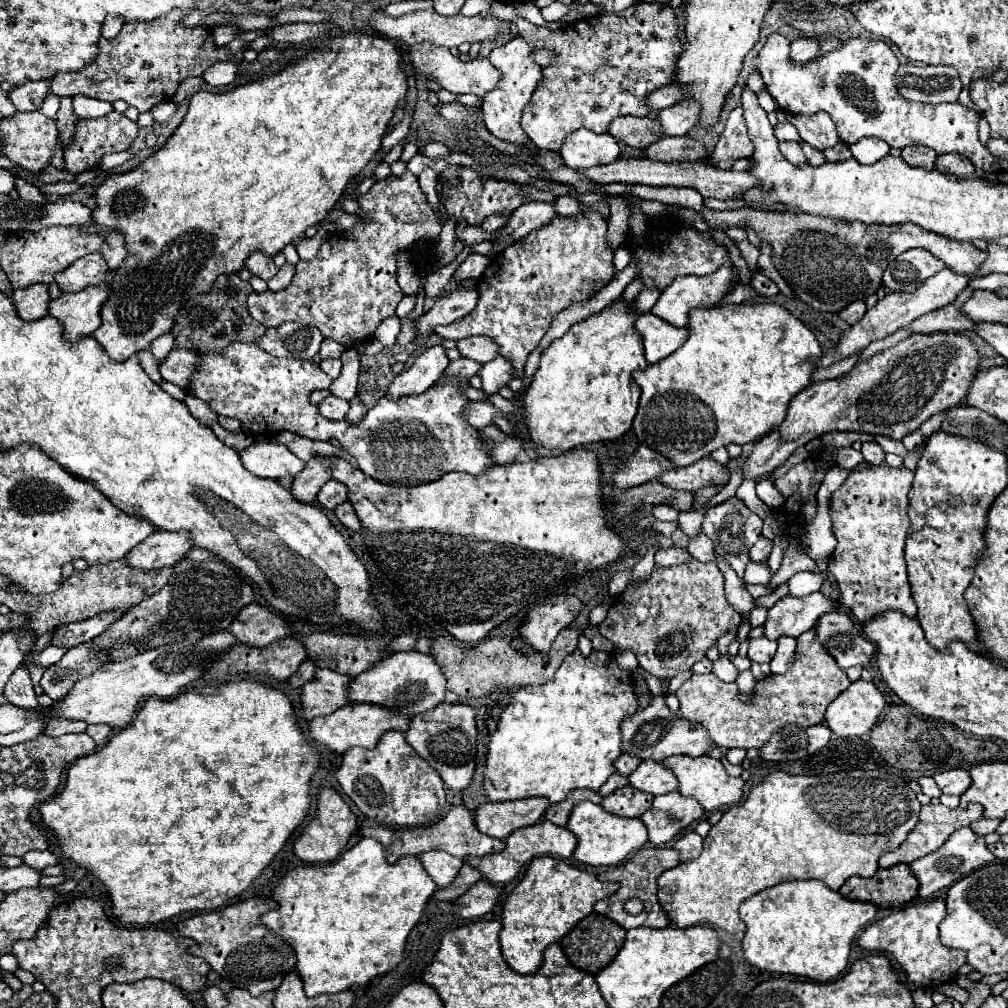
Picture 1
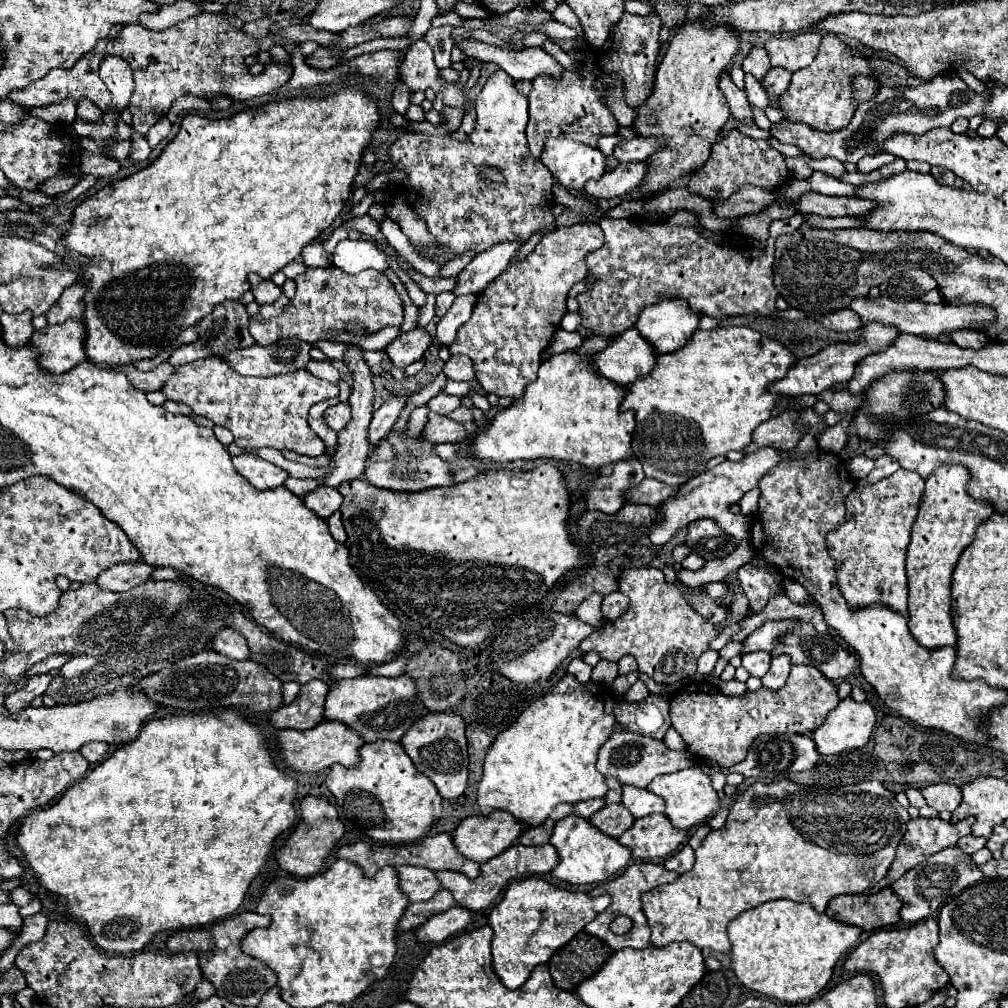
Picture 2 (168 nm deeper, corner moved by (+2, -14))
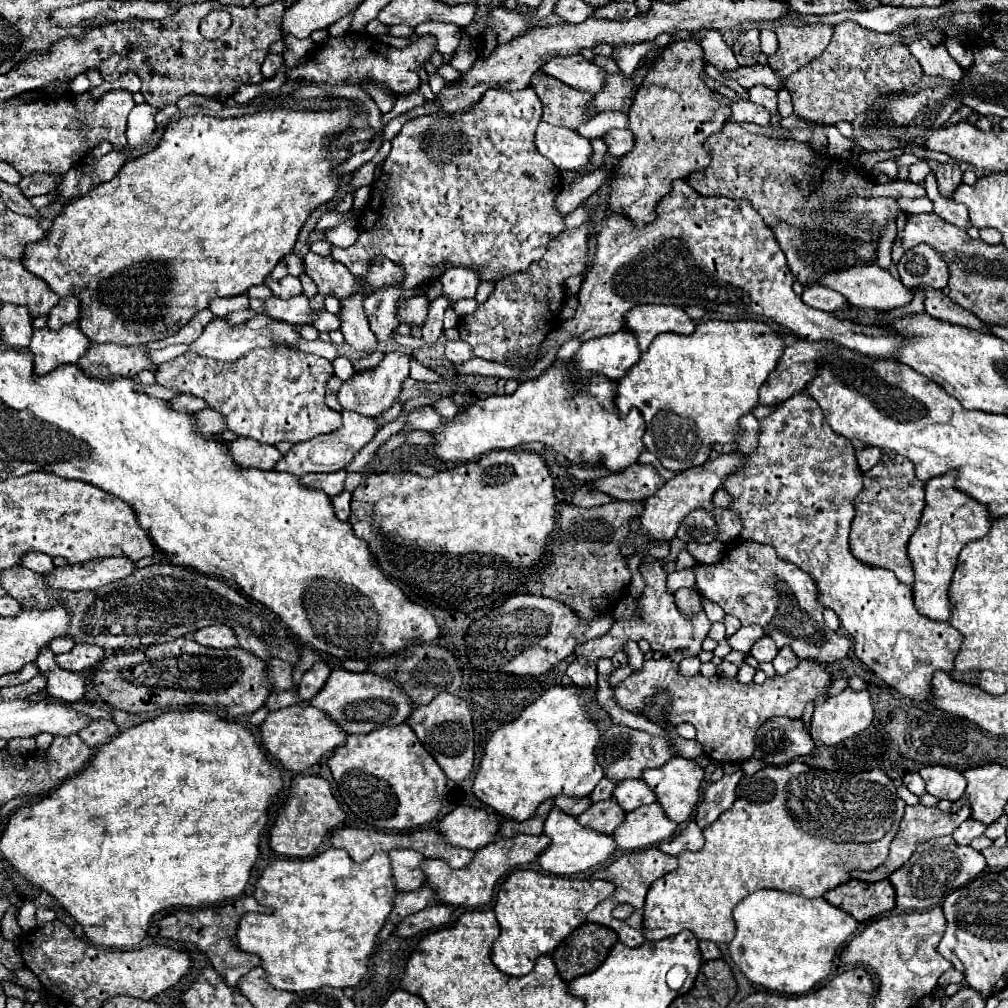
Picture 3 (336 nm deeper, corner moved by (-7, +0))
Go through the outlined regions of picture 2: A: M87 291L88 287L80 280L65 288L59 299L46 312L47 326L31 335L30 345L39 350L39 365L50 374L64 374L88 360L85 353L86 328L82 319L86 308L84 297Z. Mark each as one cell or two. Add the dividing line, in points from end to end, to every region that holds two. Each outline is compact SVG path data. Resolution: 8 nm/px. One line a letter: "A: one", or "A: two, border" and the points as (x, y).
A: two, border (81, 318), (70, 317), (60, 323), (48, 323)

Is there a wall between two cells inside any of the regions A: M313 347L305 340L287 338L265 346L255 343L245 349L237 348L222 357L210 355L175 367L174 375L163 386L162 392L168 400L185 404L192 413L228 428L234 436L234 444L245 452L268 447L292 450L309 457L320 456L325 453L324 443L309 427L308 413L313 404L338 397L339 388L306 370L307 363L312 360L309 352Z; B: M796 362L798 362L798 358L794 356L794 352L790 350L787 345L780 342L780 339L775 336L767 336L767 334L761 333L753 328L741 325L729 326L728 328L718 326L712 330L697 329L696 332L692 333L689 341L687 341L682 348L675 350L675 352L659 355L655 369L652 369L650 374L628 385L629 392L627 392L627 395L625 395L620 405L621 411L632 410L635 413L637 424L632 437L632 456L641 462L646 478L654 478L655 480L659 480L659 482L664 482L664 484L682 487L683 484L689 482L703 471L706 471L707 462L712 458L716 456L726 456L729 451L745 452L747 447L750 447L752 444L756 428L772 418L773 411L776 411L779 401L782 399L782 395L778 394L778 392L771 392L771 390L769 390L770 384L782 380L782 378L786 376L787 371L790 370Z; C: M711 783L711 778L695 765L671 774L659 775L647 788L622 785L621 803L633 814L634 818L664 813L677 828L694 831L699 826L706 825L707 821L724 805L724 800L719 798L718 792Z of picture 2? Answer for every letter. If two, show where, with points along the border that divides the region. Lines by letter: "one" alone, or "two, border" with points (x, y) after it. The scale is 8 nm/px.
A: two, border (221, 357), (243, 375), (270, 376), (295, 369), (305, 369)
B: one
C: two, border (646, 788), (654, 792), (665, 803), (664, 813)

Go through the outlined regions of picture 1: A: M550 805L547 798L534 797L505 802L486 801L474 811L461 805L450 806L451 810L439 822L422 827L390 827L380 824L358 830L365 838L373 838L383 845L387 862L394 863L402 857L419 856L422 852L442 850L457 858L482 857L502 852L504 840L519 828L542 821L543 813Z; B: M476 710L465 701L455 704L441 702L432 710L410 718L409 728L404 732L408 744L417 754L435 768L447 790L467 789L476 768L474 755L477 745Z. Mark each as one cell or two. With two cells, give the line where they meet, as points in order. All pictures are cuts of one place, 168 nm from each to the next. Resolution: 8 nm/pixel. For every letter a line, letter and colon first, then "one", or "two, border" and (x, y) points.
A: two, border (472, 811), (474, 825), (478, 831), (486, 836), (496, 837), (503, 841)
B: one

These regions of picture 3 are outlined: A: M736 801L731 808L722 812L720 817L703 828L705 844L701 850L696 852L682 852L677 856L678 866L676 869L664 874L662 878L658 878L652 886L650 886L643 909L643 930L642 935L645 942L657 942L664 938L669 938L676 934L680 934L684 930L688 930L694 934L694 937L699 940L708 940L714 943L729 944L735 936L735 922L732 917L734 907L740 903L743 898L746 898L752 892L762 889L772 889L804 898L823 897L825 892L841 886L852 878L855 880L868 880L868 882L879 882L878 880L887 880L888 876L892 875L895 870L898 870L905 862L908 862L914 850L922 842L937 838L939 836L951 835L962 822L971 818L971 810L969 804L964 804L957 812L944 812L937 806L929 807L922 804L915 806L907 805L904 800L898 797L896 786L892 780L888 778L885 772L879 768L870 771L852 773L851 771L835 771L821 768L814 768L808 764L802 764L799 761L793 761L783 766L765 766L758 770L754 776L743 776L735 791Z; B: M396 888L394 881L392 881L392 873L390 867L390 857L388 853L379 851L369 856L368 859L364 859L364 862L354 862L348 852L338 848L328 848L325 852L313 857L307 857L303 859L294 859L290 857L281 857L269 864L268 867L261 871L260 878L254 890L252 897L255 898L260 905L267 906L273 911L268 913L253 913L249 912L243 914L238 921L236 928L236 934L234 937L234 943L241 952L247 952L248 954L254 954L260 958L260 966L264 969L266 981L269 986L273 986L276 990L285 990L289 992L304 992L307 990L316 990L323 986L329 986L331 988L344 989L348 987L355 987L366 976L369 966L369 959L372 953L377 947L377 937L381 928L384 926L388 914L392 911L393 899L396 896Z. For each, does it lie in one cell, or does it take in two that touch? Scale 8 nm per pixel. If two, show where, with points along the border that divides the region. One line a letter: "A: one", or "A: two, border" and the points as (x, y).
A: two, border (907, 805), (888, 846), (887, 856), (872, 869), (854, 868), (850, 872), (851, 878)
B: one

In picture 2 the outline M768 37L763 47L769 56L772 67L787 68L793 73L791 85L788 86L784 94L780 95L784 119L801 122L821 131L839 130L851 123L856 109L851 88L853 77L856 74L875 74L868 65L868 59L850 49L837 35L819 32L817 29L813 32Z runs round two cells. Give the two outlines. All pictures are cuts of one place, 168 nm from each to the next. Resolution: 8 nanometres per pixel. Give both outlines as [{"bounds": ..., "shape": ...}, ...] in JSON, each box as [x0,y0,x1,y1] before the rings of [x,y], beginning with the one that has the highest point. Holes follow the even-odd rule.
[{"bounds":[764,29,823,73],"shape":[[[817,29],[813,32],[794,33],[789,35],[772,35],[764,42],[772,67],[782,67],[792,73],[811,65],[819,45],[821,45],[823,32]]]},{"bounds":[780,33,874,131],"shape":[[[823,33],[821,45],[811,65],[793,73],[791,85],[780,95],[784,119],[801,122],[821,131],[845,128],[855,113],[851,82],[856,74],[874,75],[868,59],[840,40],[837,35]]]}]

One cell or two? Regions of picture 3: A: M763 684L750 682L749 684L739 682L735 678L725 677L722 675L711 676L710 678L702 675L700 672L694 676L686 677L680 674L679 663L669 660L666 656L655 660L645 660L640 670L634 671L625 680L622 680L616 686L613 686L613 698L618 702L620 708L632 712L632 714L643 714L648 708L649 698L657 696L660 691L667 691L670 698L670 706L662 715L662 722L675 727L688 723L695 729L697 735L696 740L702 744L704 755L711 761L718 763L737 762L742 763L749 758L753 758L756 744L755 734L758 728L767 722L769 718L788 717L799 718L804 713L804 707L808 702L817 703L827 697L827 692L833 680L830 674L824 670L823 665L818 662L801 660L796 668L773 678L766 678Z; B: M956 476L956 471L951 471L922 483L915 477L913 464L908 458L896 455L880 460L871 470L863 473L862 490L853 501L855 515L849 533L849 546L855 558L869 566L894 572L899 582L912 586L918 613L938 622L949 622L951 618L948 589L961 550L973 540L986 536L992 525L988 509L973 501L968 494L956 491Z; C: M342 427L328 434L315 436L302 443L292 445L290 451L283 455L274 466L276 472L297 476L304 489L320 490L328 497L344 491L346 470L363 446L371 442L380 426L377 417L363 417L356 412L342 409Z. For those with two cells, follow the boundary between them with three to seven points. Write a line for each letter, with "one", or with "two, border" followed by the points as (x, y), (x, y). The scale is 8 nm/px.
A: one
B: two, border (925, 483), (924, 504), (917, 524), (909, 536), (906, 549), (914, 576), (912, 586)
C: two, border (344, 469), (329, 472), (309, 472), (304, 473), (298, 478)

